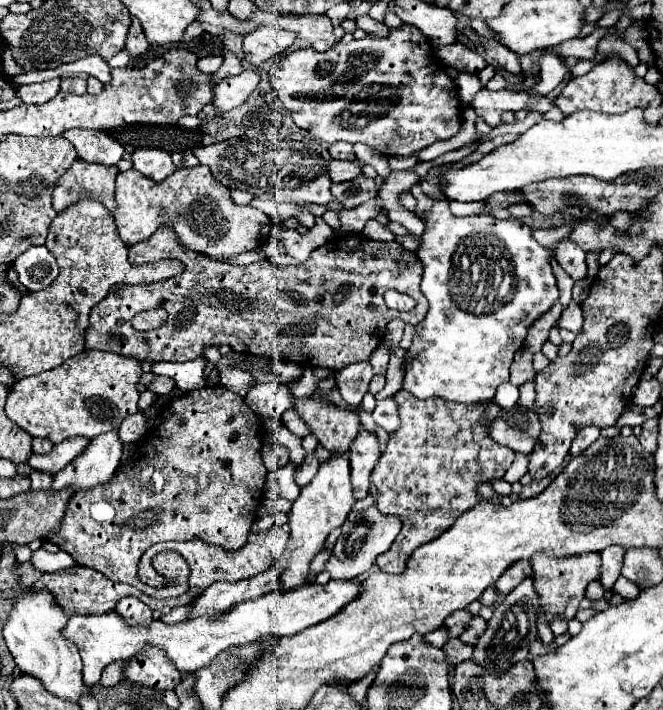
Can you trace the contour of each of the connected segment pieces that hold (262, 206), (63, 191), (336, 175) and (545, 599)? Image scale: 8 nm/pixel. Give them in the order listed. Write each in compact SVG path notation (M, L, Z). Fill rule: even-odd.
M255 198L255 202L249 202L249 206L259 208L259 210L263 210L263 212L269 214L269 216L275 216L275 210L277 210L277 202L273 202L273 200L263 200L263 198Z
M75 160L71 168L57 180L53 190L53 208L55 212L63 212L65 208L77 204L83 198L95 198L115 212L115 176L117 166L101 166L87 164L83 160Z
M331 160L329 168L327 168L327 174L331 178L331 182L347 182L347 180L353 180L361 174L361 166L359 162L335 162Z
M597 552L585 556L573 556L573 558L547 558L543 554L535 554L531 558L531 568L533 568L533 580L539 596L537 614L539 616L543 614L549 624L559 616L569 622L575 616L579 602L585 598L587 586L599 578L601 556Z

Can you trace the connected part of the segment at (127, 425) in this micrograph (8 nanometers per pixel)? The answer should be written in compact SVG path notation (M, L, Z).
M141 412L129 416L129 420L125 420L125 422L121 424L121 428L119 428L119 440L121 440L121 444L131 444L131 442L135 442L139 436L143 436L143 434L147 432L145 422L147 422L147 418L145 418Z

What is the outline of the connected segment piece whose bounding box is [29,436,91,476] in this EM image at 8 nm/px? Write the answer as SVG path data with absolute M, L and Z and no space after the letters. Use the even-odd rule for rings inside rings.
M69 438L61 444L55 444L53 450L45 456L37 456L37 454L31 454L29 458L29 466L33 470L43 470L43 472L49 472L51 476L57 474L59 470L63 470L69 462L73 462L79 454L83 454L89 446L89 438Z

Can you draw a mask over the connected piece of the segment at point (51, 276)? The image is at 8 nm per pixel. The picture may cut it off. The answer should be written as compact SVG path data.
M33 246L25 250L25 256L17 256L13 268L17 270L19 280L27 290L47 288L59 274L55 256L47 250L47 246Z

